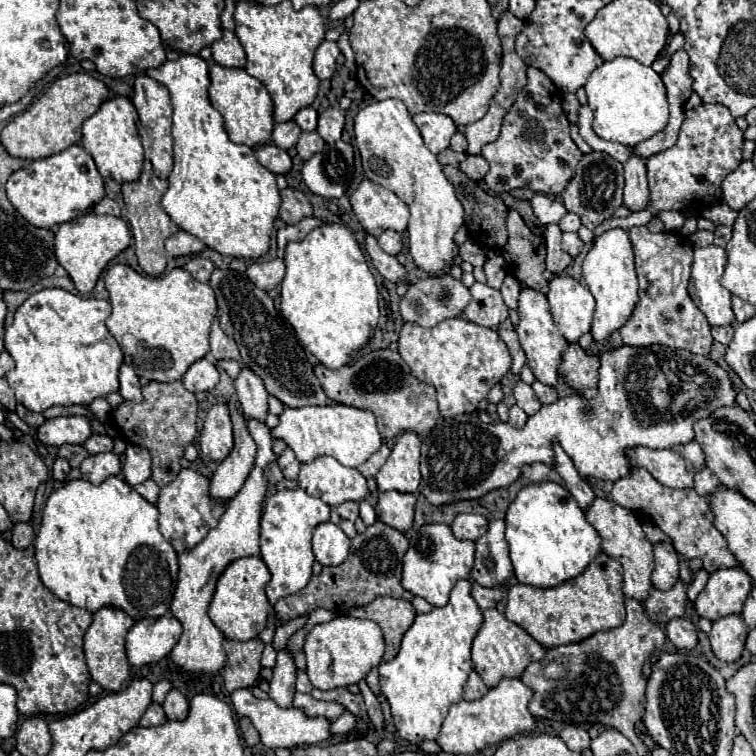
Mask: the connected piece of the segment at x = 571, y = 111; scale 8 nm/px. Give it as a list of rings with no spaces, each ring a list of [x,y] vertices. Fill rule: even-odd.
[[[569,92],[569,94],[563,96],[563,108],[565,108],[565,114],[567,114],[567,118],[569,118],[571,124],[577,122],[577,110],[579,110],[579,106],[581,104],[577,102],[577,96],[573,92]]]

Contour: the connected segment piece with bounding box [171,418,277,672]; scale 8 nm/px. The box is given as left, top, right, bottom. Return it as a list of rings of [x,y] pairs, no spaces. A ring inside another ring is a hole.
[[[249,418],[247,428],[257,444],[257,456],[245,486],[239,490],[235,498],[229,500],[223,516],[219,518],[219,524],[197,546],[179,554],[179,580],[173,594],[171,612],[181,622],[183,634],[175,644],[175,648],[171,650],[171,656],[175,664],[191,672],[219,672],[225,666],[227,656],[221,644],[223,632],[207,616],[209,602],[215,592],[215,582],[233,560],[243,556],[259,556],[259,520],[261,520],[263,500],[267,494],[265,468],[277,460],[277,454],[273,452],[275,438],[271,436],[271,428],[265,422]]]

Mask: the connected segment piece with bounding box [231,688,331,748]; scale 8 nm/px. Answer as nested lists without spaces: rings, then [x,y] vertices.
[[[241,688],[241,690],[235,690],[231,694],[231,702],[233,702],[233,708],[239,716],[249,716],[253,726],[259,730],[259,736],[261,736],[261,742],[269,748],[297,748],[297,746],[311,746],[311,744],[321,744],[321,742],[327,742],[331,738],[331,720],[323,718],[323,716],[317,716],[317,718],[311,718],[307,716],[301,708],[279,708],[273,700],[257,700],[251,690],[247,688]]]

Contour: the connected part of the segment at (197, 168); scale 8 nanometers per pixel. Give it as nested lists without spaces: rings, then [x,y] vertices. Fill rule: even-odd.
[[[183,54],[173,62],[165,62],[159,68],[147,70],[147,74],[167,86],[173,102],[173,150],[175,150],[175,168],[169,174],[169,188],[161,200],[163,210],[171,220],[185,232],[199,236],[209,248],[219,254],[235,258],[259,258],[269,250],[269,238],[273,232],[273,222],[279,214],[279,190],[275,184],[275,174],[263,168],[255,152],[249,146],[233,144],[223,128],[221,114],[209,102],[209,64],[201,56]]]

